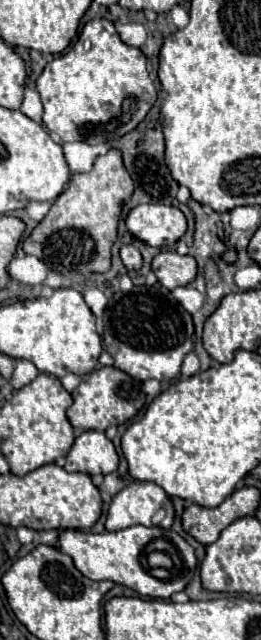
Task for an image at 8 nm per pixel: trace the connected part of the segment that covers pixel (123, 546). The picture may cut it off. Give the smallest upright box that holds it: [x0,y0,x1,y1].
[58,526,198,598]

